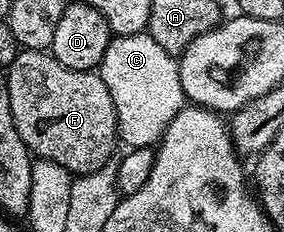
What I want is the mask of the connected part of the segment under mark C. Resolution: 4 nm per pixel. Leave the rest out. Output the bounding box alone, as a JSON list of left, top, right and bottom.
[97,33,185,147]

